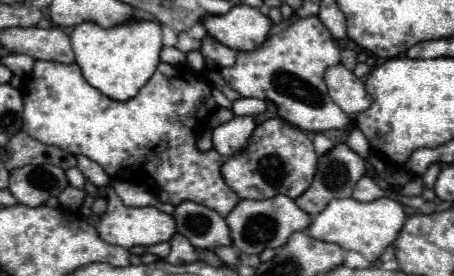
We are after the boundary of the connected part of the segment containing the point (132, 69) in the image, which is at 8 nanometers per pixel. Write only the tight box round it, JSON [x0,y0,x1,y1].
[70,20,162,102]

